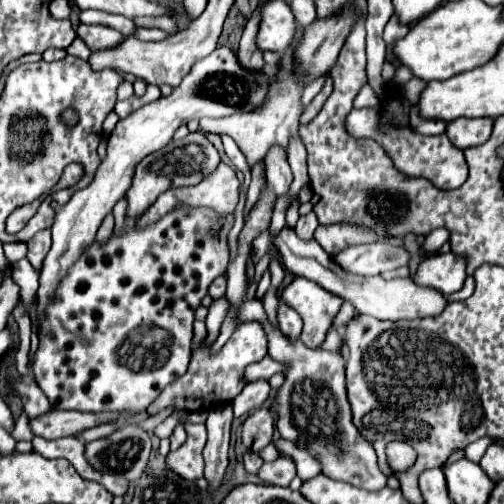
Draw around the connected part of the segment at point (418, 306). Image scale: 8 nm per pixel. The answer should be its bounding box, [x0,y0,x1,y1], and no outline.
[274,227,448,321]

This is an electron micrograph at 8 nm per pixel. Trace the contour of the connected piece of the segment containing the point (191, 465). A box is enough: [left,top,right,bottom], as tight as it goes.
[166,423,208,481]

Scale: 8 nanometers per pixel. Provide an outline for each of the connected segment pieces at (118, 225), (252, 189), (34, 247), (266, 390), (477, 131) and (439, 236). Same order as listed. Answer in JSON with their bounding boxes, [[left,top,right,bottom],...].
[[112,196,126,234],[244,169,262,219],[28,231,50,271],[232,381,270,417],[446,117,494,149],[424,229,448,255]]

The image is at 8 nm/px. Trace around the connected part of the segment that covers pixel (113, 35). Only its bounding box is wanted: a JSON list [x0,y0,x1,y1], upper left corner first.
[78,25,124,51]

